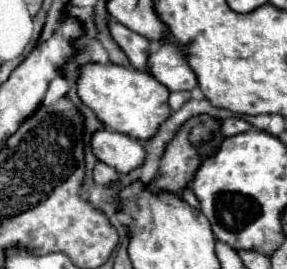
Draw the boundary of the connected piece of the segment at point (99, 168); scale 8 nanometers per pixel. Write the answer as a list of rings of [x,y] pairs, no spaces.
[[[98,161],[98,163],[94,165],[92,177],[94,177],[94,183],[98,183],[98,185],[110,185],[110,183],[118,181],[118,173],[116,173],[110,165],[106,165],[106,163],[102,163],[102,161]]]

